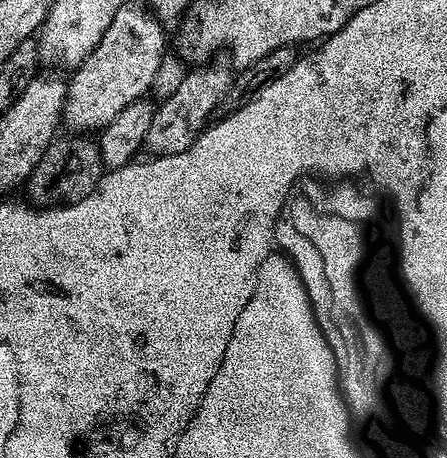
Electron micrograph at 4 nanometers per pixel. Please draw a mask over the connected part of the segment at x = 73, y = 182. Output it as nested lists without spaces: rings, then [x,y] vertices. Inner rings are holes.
[[[81,133],[69,137],[73,139],[61,138],[54,138],[49,144],[43,157],[39,157],[39,165],[35,165],[35,169],[29,174],[23,187],[23,191],[29,194],[26,195],[28,202],[41,209],[87,197],[97,188],[97,183],[103,177],[101,149],[94,140],[93,143],[89,140],[92,138]]]

